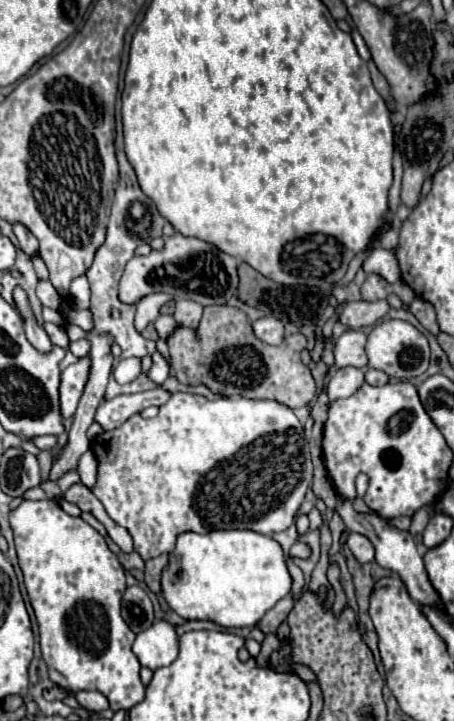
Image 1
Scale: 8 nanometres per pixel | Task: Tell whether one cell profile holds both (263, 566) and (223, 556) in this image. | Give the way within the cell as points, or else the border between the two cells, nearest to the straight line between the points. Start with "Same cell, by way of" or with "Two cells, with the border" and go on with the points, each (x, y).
Same cell, by way of (252, 559)

